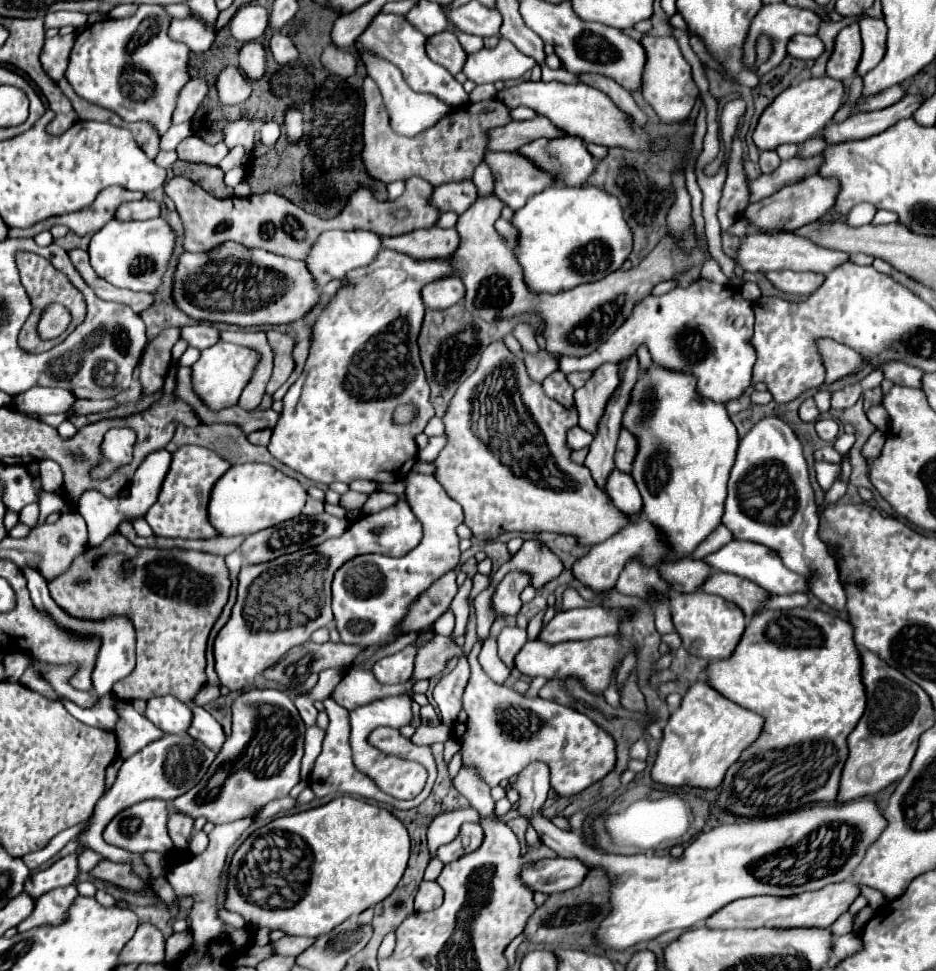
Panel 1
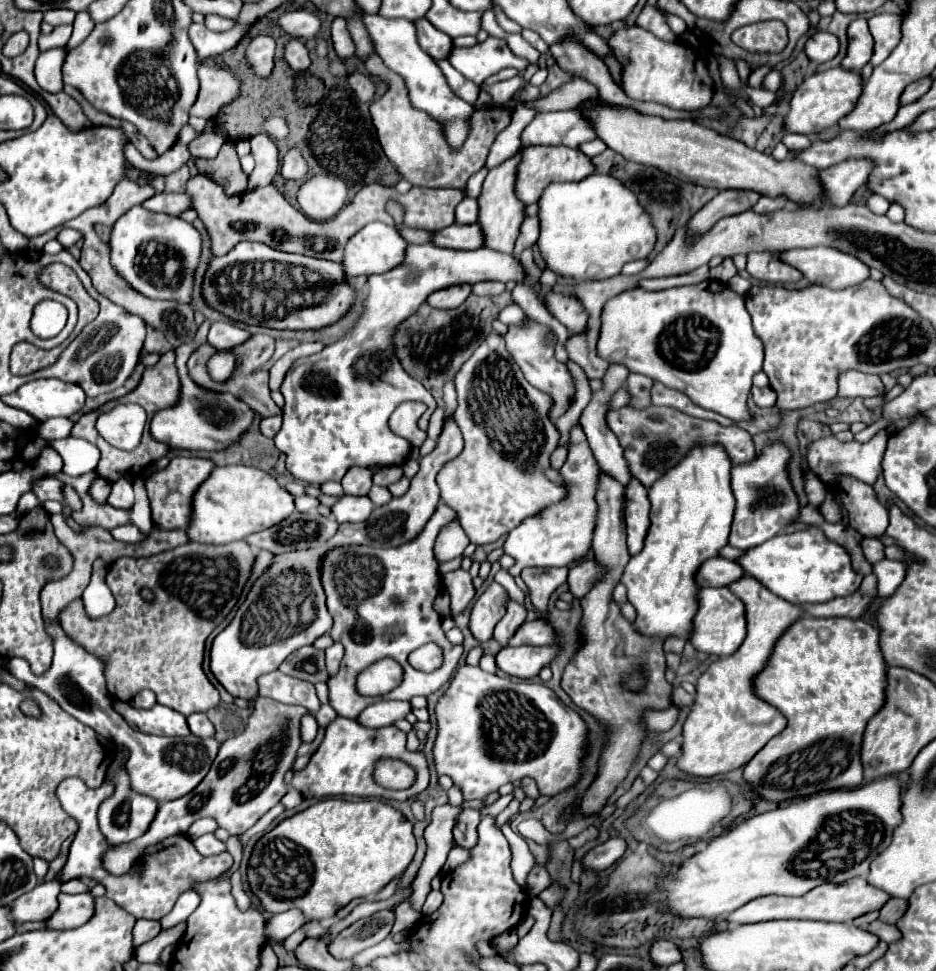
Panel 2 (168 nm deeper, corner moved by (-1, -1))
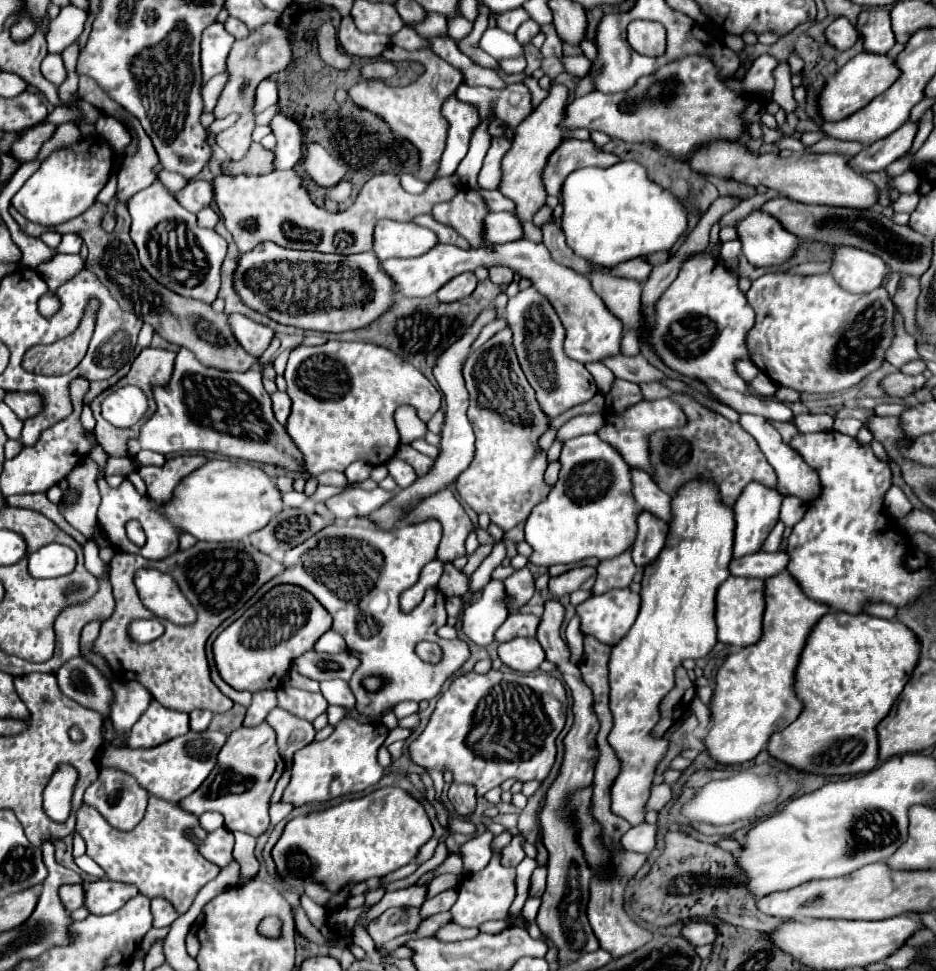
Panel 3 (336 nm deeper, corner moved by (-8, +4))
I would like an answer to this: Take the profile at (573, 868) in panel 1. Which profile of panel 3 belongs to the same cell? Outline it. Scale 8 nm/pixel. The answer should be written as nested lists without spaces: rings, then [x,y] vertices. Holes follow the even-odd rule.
[[[641,823],[637,827],[631,827],[621,839],[621,845],[625,849],[631,849],[637,853],[653,851],[655,843],[657,843],[657,825],[649,825],[649,823]]]

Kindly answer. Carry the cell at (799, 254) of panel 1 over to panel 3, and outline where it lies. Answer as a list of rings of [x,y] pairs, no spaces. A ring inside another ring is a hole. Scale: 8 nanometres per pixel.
[[[837,247],[833,251],[831,275],[849,293],[871,293],[873,289],[881,287],[887,267],[873,253]]]

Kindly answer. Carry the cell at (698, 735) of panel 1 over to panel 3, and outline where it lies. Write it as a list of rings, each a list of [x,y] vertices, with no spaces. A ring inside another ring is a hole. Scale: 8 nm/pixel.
[[[787,571],[765,583],[767,609],[761,641],[729,655],[715,677],[711,729],[705,745],[709,755],[723,765],[739,765],[755,759],[775,731],[785,729],[801,715],[803,703],[795,693],[795,669],[811,629],[829,611],[825,603],[809,599]]]

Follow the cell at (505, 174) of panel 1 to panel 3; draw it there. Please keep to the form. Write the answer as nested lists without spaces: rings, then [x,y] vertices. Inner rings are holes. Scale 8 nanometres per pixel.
[[[565,139],[549,157],[543,169],[543,183],[549,195],[559,197],[563,181],[569,173],[581,167],[611,167],[619,163],[619,157],[595,147],[593,141]]]

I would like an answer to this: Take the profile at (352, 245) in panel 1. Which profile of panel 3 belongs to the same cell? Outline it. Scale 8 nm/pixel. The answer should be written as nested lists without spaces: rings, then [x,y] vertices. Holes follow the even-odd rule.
[[[383,219],[375,227],[373,251],[379,261],[391,257],[419,257],[439,243],[431,229],[419,227],[417,223],[399,223]]]

